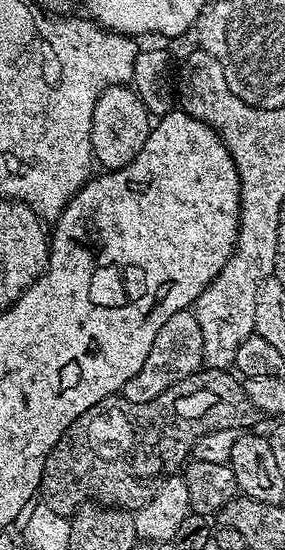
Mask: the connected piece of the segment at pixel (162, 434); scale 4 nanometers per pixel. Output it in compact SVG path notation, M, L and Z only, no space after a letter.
M206 366L191 377L171 385L171 389L159 393L159 397L142 403L127 401L120 394L115 394L87 409L87 413L80 415L65 430L63 437L59 437L55 449L51 449L43 465L40 502L45 503L47 509L55 509L55 513L70 517L84 503L119 507L135 513L149 499L154 484L170 475L178 474L184 468L199 437L215 433L219 429L241 433L246 429L256 428L253 426L262 422L262 419L261 412L255 405L251 405L251 397L247 397L244 382L232 370L220 367Z

